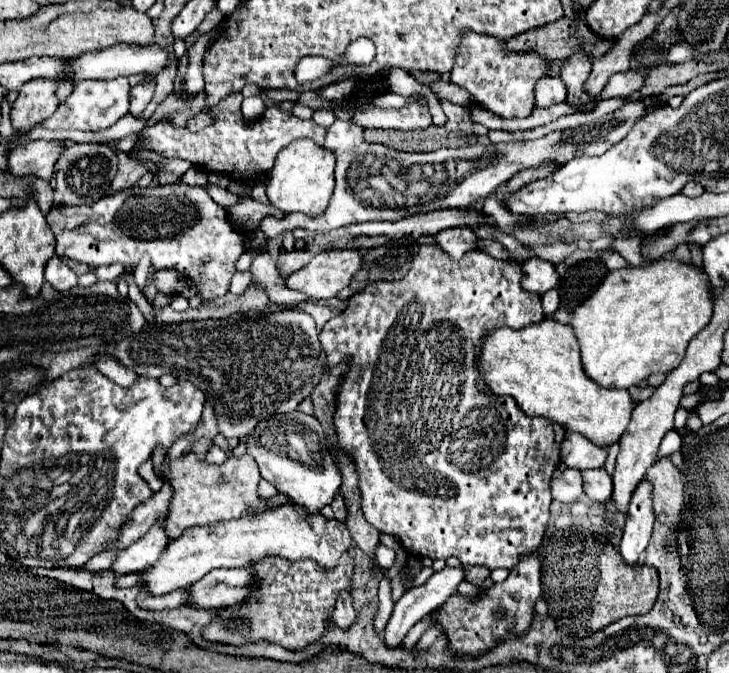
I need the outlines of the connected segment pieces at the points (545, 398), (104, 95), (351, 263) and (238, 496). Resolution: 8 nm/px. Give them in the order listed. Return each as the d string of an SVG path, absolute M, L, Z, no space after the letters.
M544 319L536 325L528 325L522 329L510 329L510 327L498 327L484 335L482 347L478 349L478 361L476 361L480 377L486 381L490 391L494 395L510 395L516 405L530 417L546 417L556 423L560 423L568 433L578 431L590 437L598 445L612 445L620 439L622 431L630 423L630 415L634 409L634 403L630 399L630 393L626 389L604 389L598 387L594 381L586 377L580 363L580 347L578 339L574 339L574 333L568 325L562 325L552 319Z
M114 79L114 81L98 81L98 83L78 83L72 95L58 105L56 113L42 123L46 129L80 129L80 131L102 131L112 127L120 117L128 113L130 101L130 83L128 79Z
M356 249L324 251L302 269L290 273L284 279L284 285L306 293L314 301L330 299L350 283L352 275L360 269L360 261L362 257Z
M186 453L180 459L164 461L160 465L160 479L172 487L172 499L164 531L170 539L182 537L182 533L196 525L212 525L224 519L238 519L250 511L264 511L266 503L258 497L260 471L250 455L228 457L220 465L210 465L198 459L196 453Z

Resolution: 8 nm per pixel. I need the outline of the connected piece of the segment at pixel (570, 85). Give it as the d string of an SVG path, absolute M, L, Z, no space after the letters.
M578 49L576 53L572 53L566 63L560 67L560 79L566 83L566 103L576 107L578 111L582 111L582 105L590 105L590 103L596 103L598 99L596 97L590 97L586 91L584 91L584 83L588 79L592 71L592 63L590 63L590 57Z

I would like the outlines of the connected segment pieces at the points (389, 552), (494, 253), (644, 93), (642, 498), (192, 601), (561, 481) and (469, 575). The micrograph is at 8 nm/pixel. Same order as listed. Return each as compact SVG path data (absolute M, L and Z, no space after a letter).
M378 545L378 555L376 555L376 559L378 559L378 565L380 565L382 569L390 569L390 567L394 565L394 561L396 561L396 551L394 551L394 549L388 549L388 547L384 547L384 545Z
M490 239L478 241L478 249L484 251L484 253L488 253L488 255L494 257L494 259L502 259L502 261L508 261L508 259L510 259L508 251L506 251L506 249L502 247L502 243L498 243L498 241L490 241Z
M686 61L680 65L658 65L652 71L648 71L644 79L644 87L638 91L640 97L650 97L650 95L660 95L664 87L670 85L680 85L686 83L688 79L696 77L696 61Z
M640 481L638 489L632 495L630 509L628 509L628 521L624 527L624 535L620 541L618 551L622 553L624 561L628 565L636 565L640 561L640 555L648 547L650 535L652 535L652 523L654 523L654 511L652 511L652 487L648 481Z
M214 569L188 587L186 605L192 609L220 609L242 603L248 595L252 569Z
M566 469L550 483L552 499L562 503L574 503L582 495L582 475L578 469Z
M462 565L464 569L464 579L474 583L476 587L484 589L484 587L492 587L492 579L490 579L490 569L486 567L470 567L470 565Z

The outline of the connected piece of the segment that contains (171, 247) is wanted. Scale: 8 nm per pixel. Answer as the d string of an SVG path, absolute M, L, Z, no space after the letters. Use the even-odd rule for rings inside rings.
M184 183L178 185L156 185L156 187L130 187L118 191L114 197L102 197L92 205L82 207L56 207L46 215L46 223L56 237L56 253L78 263L102 267L110 263L122 263L136 267L144 253L152 257L156 269L176 267L184 277L194 283L200 291L202 301L216 301L228 293L232 275L236 273L236 259L244 253L244 235L230 225L226 209L222 209L206 189L190 187ZM210 257L208 263L202 259Z

